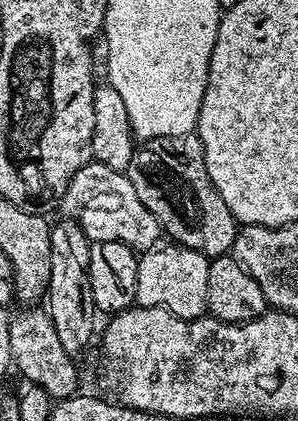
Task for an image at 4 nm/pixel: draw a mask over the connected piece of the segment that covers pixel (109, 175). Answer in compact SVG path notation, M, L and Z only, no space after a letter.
M93 159L88 165L81 167L81 171L77 171L77 175L73 175L69 187L63 192L61 204L63 204L62 216L77 221L85 231L85 235L93 243L97 241L120 241L136 251L154 249L160 244L159 220L149 211L149 207L145 207L145 203L141 203L137 191L133 191L133 183L127 178L124 170L105 167L100 161Z

